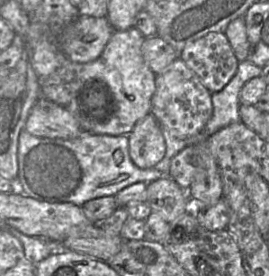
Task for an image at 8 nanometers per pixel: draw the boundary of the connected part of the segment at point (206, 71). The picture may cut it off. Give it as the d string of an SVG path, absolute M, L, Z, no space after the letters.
M220 32L188 43L179 57L211 93L221 91L229 83L239 64L227 37Z

